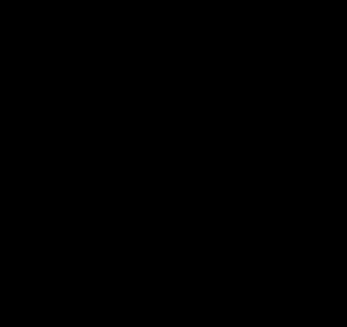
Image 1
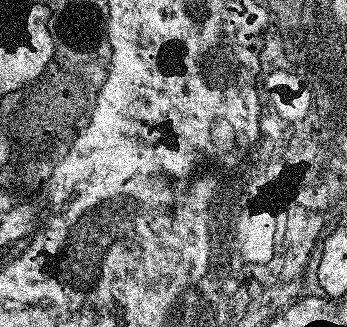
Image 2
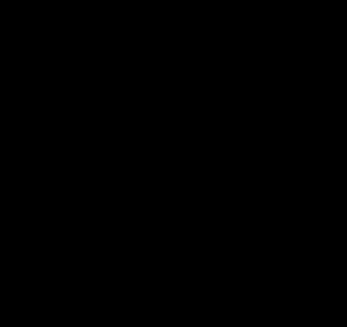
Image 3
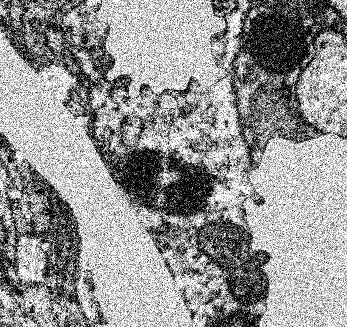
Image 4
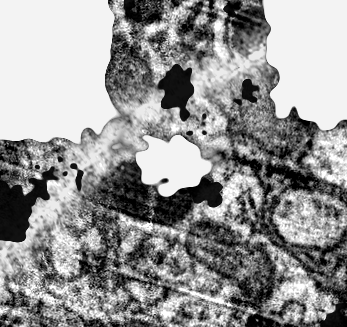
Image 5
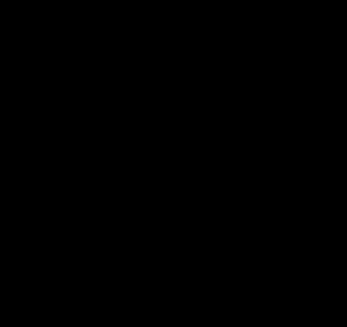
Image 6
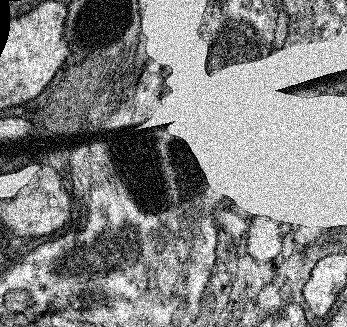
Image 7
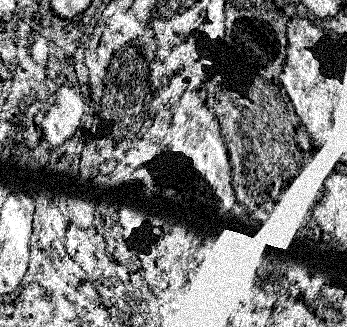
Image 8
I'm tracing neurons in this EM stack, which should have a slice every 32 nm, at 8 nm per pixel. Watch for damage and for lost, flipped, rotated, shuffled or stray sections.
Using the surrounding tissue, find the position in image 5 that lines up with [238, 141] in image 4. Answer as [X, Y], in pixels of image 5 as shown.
[225, 133]

